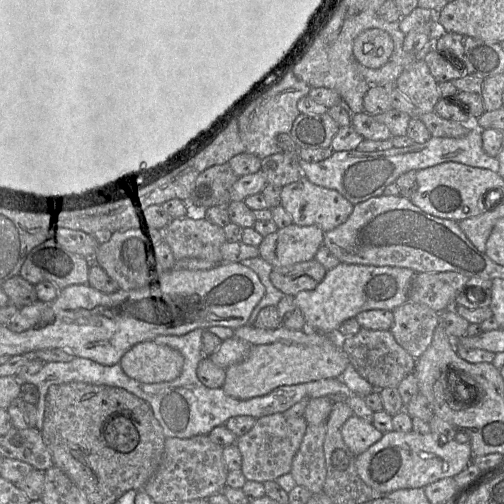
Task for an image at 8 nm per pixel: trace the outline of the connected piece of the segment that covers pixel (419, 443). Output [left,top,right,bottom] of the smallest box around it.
[356,431,472,492]

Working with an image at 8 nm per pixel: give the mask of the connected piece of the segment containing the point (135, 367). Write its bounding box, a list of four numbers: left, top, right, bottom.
[119,340,184,383]

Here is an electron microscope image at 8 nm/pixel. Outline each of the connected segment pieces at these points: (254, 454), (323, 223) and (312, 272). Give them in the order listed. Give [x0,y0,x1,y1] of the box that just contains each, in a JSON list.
[[235,413,307,483],[281,176,354,232],[270,259,327,296]]

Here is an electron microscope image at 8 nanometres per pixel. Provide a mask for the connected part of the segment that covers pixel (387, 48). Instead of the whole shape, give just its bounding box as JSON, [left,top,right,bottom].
[354,28,394,69]

